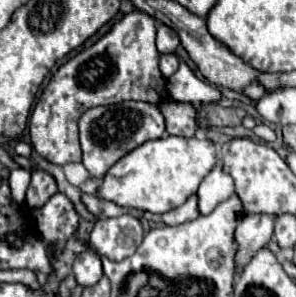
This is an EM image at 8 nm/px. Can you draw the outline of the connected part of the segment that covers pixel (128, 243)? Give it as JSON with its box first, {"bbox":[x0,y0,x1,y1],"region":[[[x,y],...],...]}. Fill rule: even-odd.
{"bbox":[91,215,143,261],"region":[[[119,215],[113,219],[97,219],[91,231],[91,245],[99,255],[111,261],[123,261],[133,255],[143,241],[143,225],[133,215]]]}

